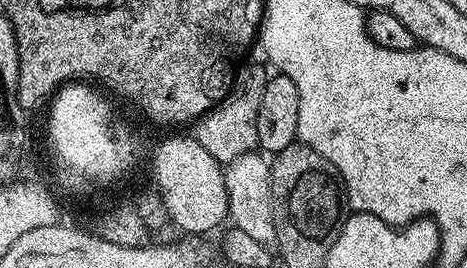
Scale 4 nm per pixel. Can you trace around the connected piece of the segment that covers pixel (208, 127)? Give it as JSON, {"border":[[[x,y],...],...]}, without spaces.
{"border":[[[253,62],[249,66],[249,94],[226,93],[225,97],[214,104],[206,114],[202,114],[192,127],[192,137],[196,138],[199,144],[203,144],[203,148],[207,148],[207,152],[211,152],[217,162],[228,164],[239,156],[254,153],[258,149],[259,100],[263,100],[263,88],[267,88],[267,80],[271,76],[266,63],[261,62]]]}

